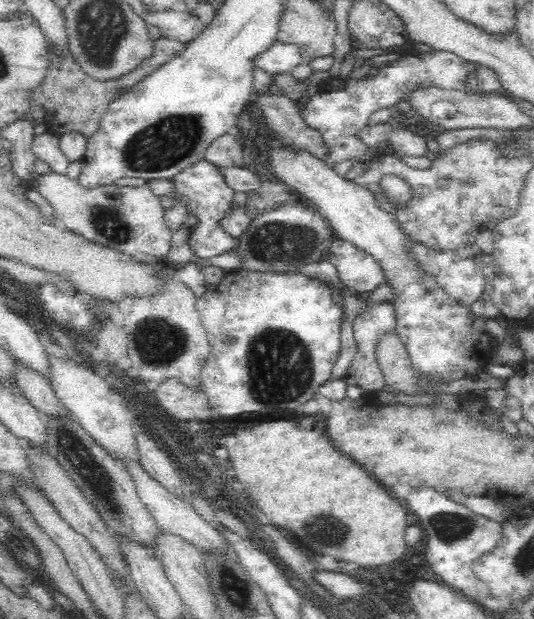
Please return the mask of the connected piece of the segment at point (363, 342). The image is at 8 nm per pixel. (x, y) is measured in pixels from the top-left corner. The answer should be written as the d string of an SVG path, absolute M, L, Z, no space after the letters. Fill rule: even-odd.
M389 302L377 304L377 306L373 306L373 310L369 310L369 314L363 314L353 322L359 352L357 352L357 358L355 358L355 362L351 364L351 368L345 376L347 386L359 386L359 388L363 388L363 392L387 390L387 378L383 376L383 370L379 366L379 344L381 344L383 336L395 334L397 326L399 326L399 314L397 314L393 302L391 304Z

